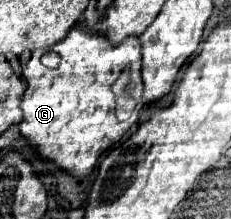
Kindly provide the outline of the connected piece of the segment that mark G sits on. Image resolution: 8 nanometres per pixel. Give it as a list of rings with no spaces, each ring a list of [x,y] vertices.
[[[77,23],[71,29],[71,35],[67,35],[59,45],[55,45],[48,52],[39,49],[31,55],[27,67],[23,69],[23,79],[27,81],[27,89],[21,97],[21,109],[23,109],[23,121],[19,123],[19,133],[27,141],[29,147],[37,149],[37,155],[43,161],[55,163],[59,169],[73,177],[87,177],[93,173],[97,159],[115,145],[137,121],[137,111],[127,121],[117,121],[115,117],[115,93],[113,83],[121,77],[121,73],[129,73],[129,85],[127,91],[139,101],[143,93],[143,79],[141,79],[141,61],[139,61],[139,41],[137,37],[129,37],[123,41],[123,45],[113,47],[105,37],[89,33]]]

